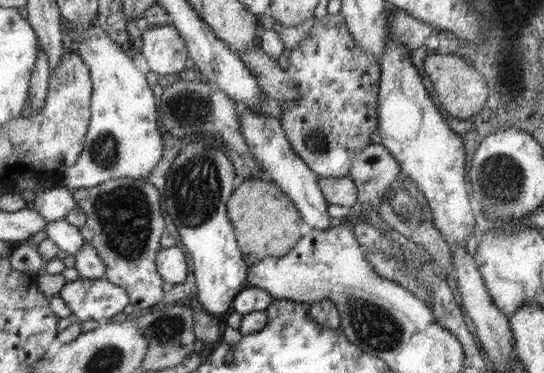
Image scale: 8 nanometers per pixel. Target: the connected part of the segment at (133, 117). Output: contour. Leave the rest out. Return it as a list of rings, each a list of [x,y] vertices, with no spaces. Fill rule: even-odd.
[[[65,24],[69,27],[69,36],[73,39],[73,49],[74,53],[79,55],[79,57],[85,60],[86,65],[90,68],[90,76],[93,78],[93,99],[90,101],[90,127],[86,134],[86,144],[78,162],[73,166],[66,168],[63,173],[63,183],[64,187],[69,188],[69,190],[80,190],[82,188],[93,188],[99,186],[102,182],[116,179],[119,177],[131,177],[131,178],[143,178],[157,166],[157,162],[161,160],[161,154],[163,154],[163,140],[161,140],[161,134],[159,134],[159,126],[157,126],[157,104],[155,104],[155,96],[153,96],[153,90],[149,88],[147,80],[145,80],[145,74],[141,70],[137,70],[137,66],[133,64],[133,60],[129,58],[129,55],[125,52],[119,44],[115,44],[114,40],[111,40],[110,36],[107,36],[104,28],[95,25],[94,27],[88,28],[85,32],[73,32],[71,26]]]

